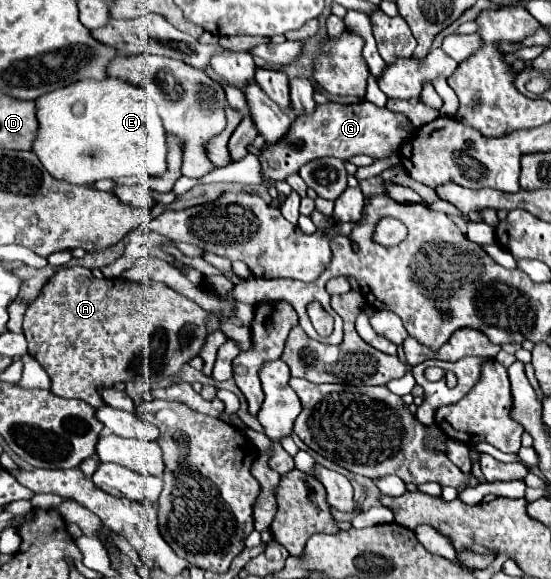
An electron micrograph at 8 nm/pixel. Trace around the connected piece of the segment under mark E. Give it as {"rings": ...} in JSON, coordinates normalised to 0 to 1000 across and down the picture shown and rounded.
{"rings":[[[209,133],[191,140],[140,140],[114,154],[93,157],[64,174],[71,230],[60,247],[60,261],[82,285],[82,292],[103,306],[136,320],[172,316],[180,309],[212,313],[234,306],[234,316],[254,314],[254,302],[292,306],[303,292],[303,226],[296,226],[296,209],[285,195],[285,181],[267,161],[238,143]]]}

